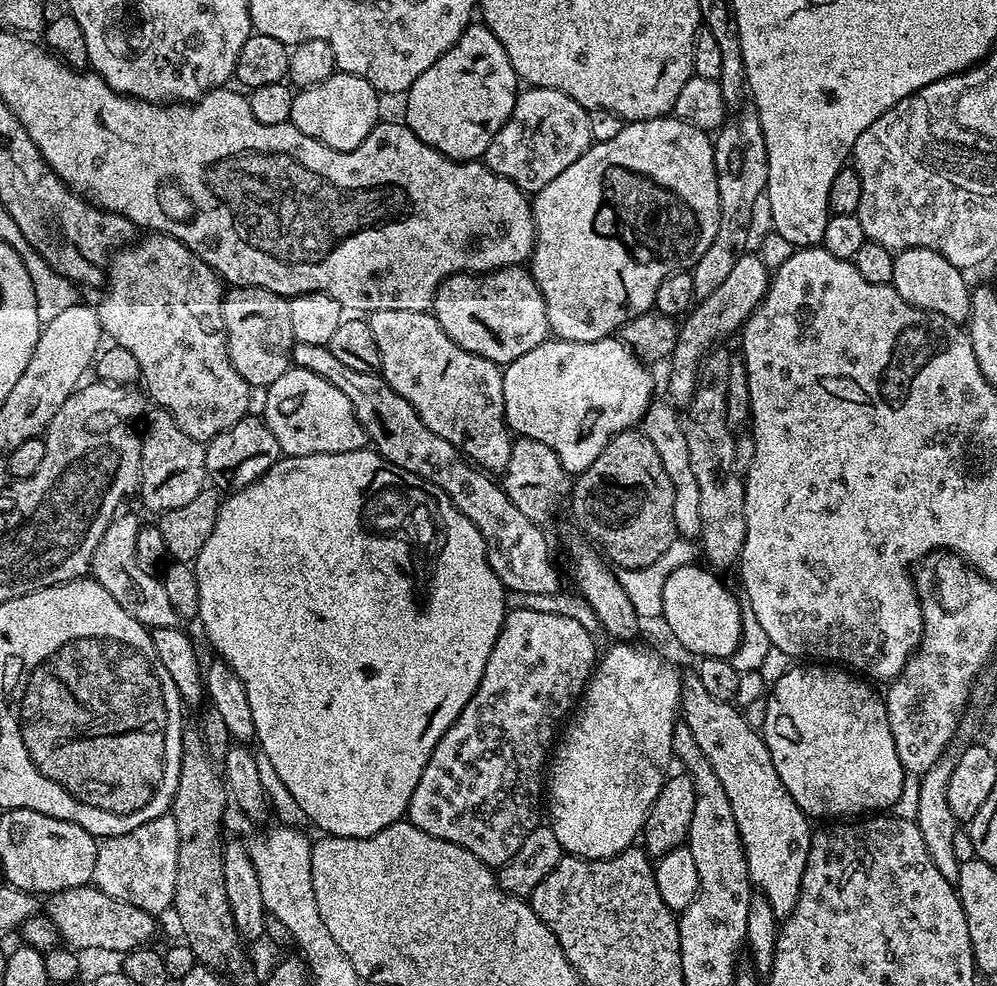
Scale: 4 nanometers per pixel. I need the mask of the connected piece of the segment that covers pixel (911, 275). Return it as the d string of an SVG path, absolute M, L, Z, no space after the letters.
M908 248L895 253L892 288L906 302L950 318L955 324L963 325L972 315L972 293L970 284L964 281L965 273L955 268L942 254L929 248Z

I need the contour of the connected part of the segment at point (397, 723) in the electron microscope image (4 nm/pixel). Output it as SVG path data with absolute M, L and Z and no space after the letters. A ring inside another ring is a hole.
M362 447L362 448L359 448L359 449L358 449L358 450L354 450L354 451L353 451L353 452L343 452L343 453L342 453L342 454L310 454L310 455L309 455L309 456L284 456L284 457L283 457L283 458L281 458L281 459L280 459L280 460L279 460L279 461L278 461L278 463L277 463L277 464L275 464L275 465L274 465L274 466L270 466L270 470L266 470L266 474L262 474L262 478L261 478L261 479L260 479L260 480L255 480L255 482L254 482L254 483L252 483L252 484L251 484L251 485L250 485L250 486L246 486L246 487L245 487L245 488L244 488L244 489L242 489L242 490L241 490L241 492L234 492L234 493L231 493L231 495L229 495L229 496L228 496L228 497L227 497L227 499L225 499L225 500L224 500L224 501L223 501L223 503L221 503L221 505L220 505L220 513L219 513L219 514L218 514L218 522L214 522L214 530L210 530L210 538L206 538L206 546L202 546L202 550L201 550L201 551L200 551L200 552L199 552L199 553L198 553L198 554L197 554L197 555L196 555L196 559L195 559L195 561L194 561L194 571L195 571L195 573L196 573L196 577L197 577L197 578L198 578L198 610L199 610L199 611L200 611L200 614L199 614L199 617L198 617L198 624L201 624L201 626L202 626L202 627L204 627L204 632L205 632L205 634L206 634L206 635L208 635L208 640L209 640L209 642L210 642L210 643L212 643L212 648L213 648L213 650L214 650L214 651L216 651L216 652L217 652L217 654L218 654L218 655L220 655L220 656L217 656L217 657L219 657L219 659L220 659L220 660L221 660L221 661L223 661L223 663L226 663L226 664L229 664L229 666L230 666L230 667L231 667L231 668L232 668L232 669L233 669L233 670L234 670L234 674L238 674L238 678L242 678L242 686L246 686L246 698L250 698L250 711L252 711L252 712L253 712L253 713L254 713L254 730L255 730L255 731L256 731L256 738L255 738L255 743L256 743L256 744L257 744L257 745L259 745L259 744L260 744L260 748L261 748L261 750L262 750L262 751L264 751L264 756L265 756L265 757L264 757L264 756L263 756L263 759L264 759L264 760L265 760L265 761L266 761L266 764L267 764L267 760L266 760L266 759L268 759L268 764L269 764L269 766L270 766L270 767L272 767L272 772L273 772L273 774L274 774L274 775L276 775L276 776L277 776L277 778L278 778L278 779L280 779L280 784L281 784L281 786L282 786L282 787L284 787L284 788L285 788L285 790L286 790L286 791L288 791L288 792L289 792L289 794L290 794L290 795L292 795L292 800L293 800L293 802L294 802L294 803L296 803L296 804L297 804L297 806L298 806L298 807L300 807L300 812L301 812L301 814L302 814L302 815L304 815L304 816L305 816L305 818L306 818L306 819L308 819L308 820L312 820L312 824L313 824L313 826L314 826L314 827L316 827L316 828L321 828L321 829L320 829L320 830L319 830L319 831L320 831L320 832L321 832L321 833L324 833L324 834L327 834L327 835L330 835L330 836L345 836L345 837L346 837L346 838L366 838L366 837L367 837L367 836L369 836L369 835L370 835L370 834L378 834L378 830L386 830L386 826L390 826L390 825L391 825L391 824L394 824L394 823L396 823L396 821L397 821L397 820L399 820L399 819L401 819L401 817L403 817L403 816L404 816L404 815L405 815L405 813L407 813L407 810L408 810L408 803L409 803L409 802L410 802L410 798L411 798L411 797L412 797L412 795L413 795L413 794L414 794L414 786L418 786L418 778L422 778L422 770L426 770L426 766L427 766L427 765L428 765L428 759L429 759L429 758L430 758L430 754L434 754L434 746L438 746L438 742L439 742L439 741L440 741L440 739L441 739L441 738L442 738L442 734L446 734L446 730L450 730L450 726L451 726L451 725L452 725L452 723L454 723L454 722L455 722L455 720L456 720L456 719L457 719L457 718L458 718L458 714L462 714L462 710L463 710L463 709L464 709L464 707L465 707L465 706L466 706L466 702L470 702L470 698L471 698L471 697L472 697L472 695L473 695L473 694L474 694L474 690L478 690L478 682L482 682L482 670L486 670L486 658L490 658L490 650L494 650L494 642L495 642L495 641L496 641L496 639L497 639L497 638L498 638L498 634L499 634L499 633L500 633L500 631L501 631L501 630L502 630L502 626L503 626L503 625L504 625L504 617L505 617L505 615L506 615L506 607L505 607L505 608L504 608L504 596L505 596L505 597L506 597L506 589L505 589L505 586L504 586L504 584L503 584L503 582L502 582L502 581L500 581L500 580L499 580L499 578L497 578L497 577L496 577L496 575L495 575L495 574L494 574L494 570L490 570L490 562L489 562L489 561L488 561L488 555L487 555L487 554L486 554L486 546L485 546L485 545L484 545L484 539L483 539L483 538L482 538L482 534L481 534L481 533L480 533L480 531L479 531L479 530L478 530L478 526L474 526L474 522L470 522L470 518L466 518L466 514L462 514L462 513L461 513L461 512L460 512L460 511L459 511L459 510L457 510L457 508L456 508L456 507L455 507L455 506L454 506L454 502L450 502L450 498L449 498L449 497L448 497L448 496L447 496L447 495L446 495L446 493L445 493L445 492L443 492L443 490L441 490L441 489L440 489L440 488L439 488L439 487L438 487L438 486L434 486L434 485L433 485L433 484L431 484L431 483L430 483L430 482L426 482L426 481L425 481L425 480L424 480L424 479L422 479L422 478L421 478L421 477L420 477L420 476L419 476L419 475L418 475L418 474L410 474L410 473L409 473L409 472L407 472L407 471L406 471L406 470L402 470L402 469L401 469L401 468L399 468L399 467L398 467L398 466L394 466L394 465L393 465L393 464L391 464L391 463L390 463L390 462L389 462L389 460L384 460L384 459L383 459L383 458L382 458L382 457L380 457L380 454L379 454L379 452L377 452L377 451L375 451L375 450L369 450L369 449L368 449L368 448L367 448L367 447Z

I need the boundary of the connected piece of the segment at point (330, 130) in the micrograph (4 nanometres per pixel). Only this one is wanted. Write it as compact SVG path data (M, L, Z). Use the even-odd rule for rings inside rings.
M336 70L322 82L296 92L294 106L290 106L290 122L302 130L302 134L339 152L349 152L362 146L376 125L381 123L380 100L381 93L370 86L366 78Z

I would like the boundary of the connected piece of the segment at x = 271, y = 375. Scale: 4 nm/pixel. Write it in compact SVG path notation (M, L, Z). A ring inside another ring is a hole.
M229 287L224 294L224 332L228 335L230 362L238 374L254 387L269 388L292 364L292 345L296 343L290 323L289 297L279 296L265 288Z

